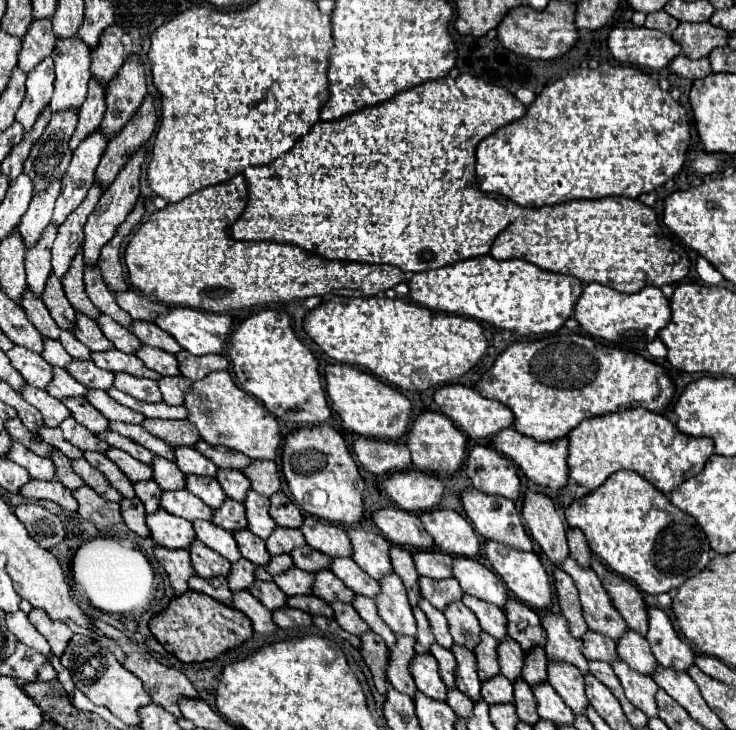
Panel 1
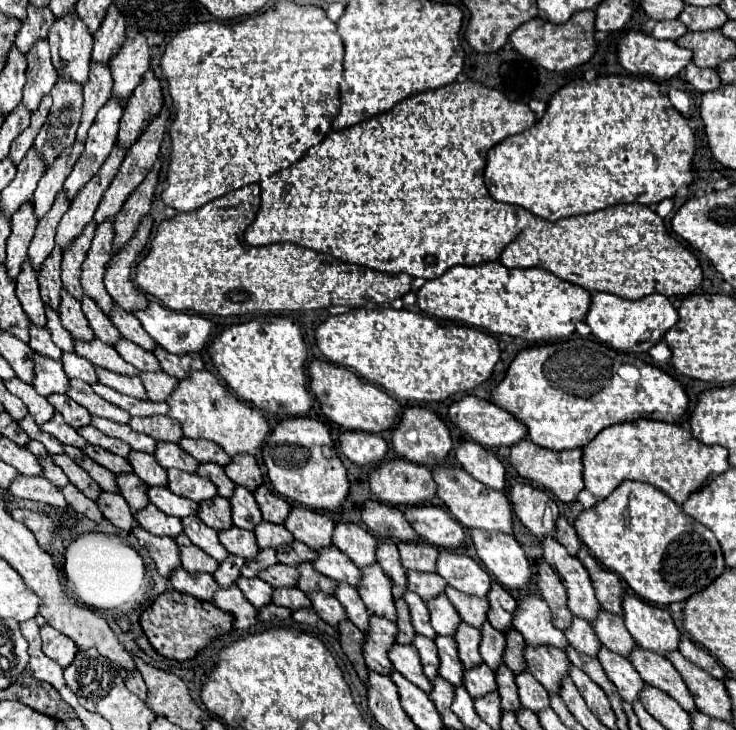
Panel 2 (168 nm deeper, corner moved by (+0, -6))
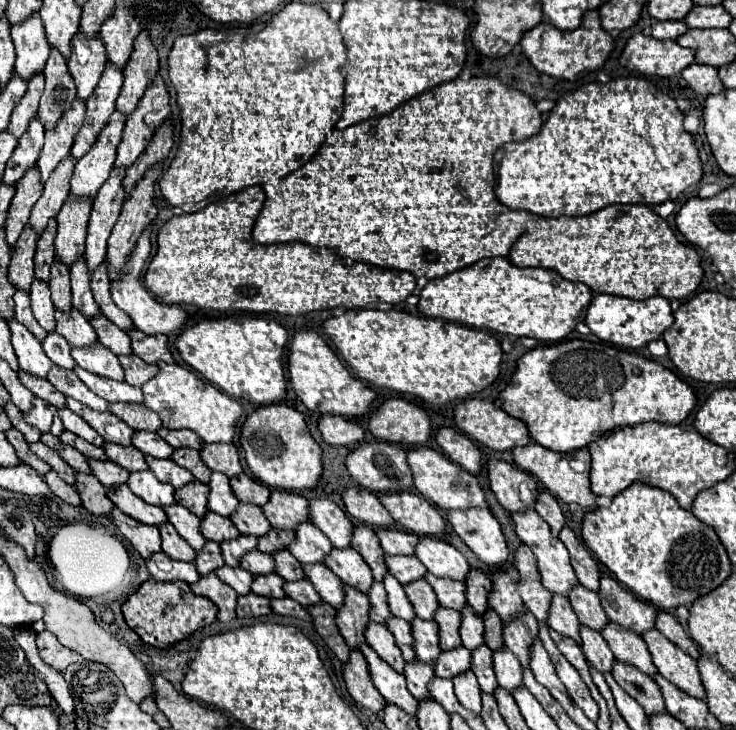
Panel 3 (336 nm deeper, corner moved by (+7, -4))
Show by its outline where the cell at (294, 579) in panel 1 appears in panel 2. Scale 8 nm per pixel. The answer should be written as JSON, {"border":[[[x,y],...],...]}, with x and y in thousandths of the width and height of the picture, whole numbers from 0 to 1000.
{"border":[[[372,774],[372,777],[364,777],[359,779],[353,788],[351,788],[356,796],[361,796],[364,801],[370,801],[372,807],[383,807],[383,804],[399,804],[405,799],[405,779],[402,777],[391,777],[391,774]]]}

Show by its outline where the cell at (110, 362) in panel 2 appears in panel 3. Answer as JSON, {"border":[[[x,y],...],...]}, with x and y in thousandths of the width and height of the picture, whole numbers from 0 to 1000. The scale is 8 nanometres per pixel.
{"border":[[[102,421],[88,429],[88,426],[77,426],[75,429],[75,437],[77,437],[77,448],[75,453],[80,459],[86,459],[96,475],[110,475],[110,473],[124,473],[126,467],[132,467],[129,462],[129,451],[124,448],[121,437],[105,426]]]}

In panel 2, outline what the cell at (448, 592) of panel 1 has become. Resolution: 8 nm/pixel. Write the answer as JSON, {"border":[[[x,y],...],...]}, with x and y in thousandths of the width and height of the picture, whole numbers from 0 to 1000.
{"border":[[[554,782],[554,807],[568,812],[576,823],[592,821],[592,815],[603,812],[606,796],[598,793],[595,785],[568,785],[568,782]]]}

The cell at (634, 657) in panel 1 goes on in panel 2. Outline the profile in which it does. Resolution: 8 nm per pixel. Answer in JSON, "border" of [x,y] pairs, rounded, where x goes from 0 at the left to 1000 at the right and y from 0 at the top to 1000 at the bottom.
{"border":[[[815,837],[807,864],[821,886],[826,886],[829,892],[834,892],[845,900],[856,900],[856,895],[864,886],[864,878],[859,875],[859,870],[853,867],[853,862],[848,856],[848,848],[840,842],[832,842],[826,837]]]}

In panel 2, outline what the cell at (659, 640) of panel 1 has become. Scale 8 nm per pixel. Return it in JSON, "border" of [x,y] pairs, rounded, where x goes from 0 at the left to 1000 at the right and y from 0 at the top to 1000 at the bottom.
{"border":[[[848,815],[848,853],[864,881],[886,895],[905,900],[924,884],[924,864],[918,862],[905,834],[880,829],[864,815]]]}

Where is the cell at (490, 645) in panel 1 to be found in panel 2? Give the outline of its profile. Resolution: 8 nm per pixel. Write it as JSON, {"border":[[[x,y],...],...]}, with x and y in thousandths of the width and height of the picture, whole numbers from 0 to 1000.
{"border":[[[625,853],[617,875],[622,881],[622,897],[633,916],[644,916],[658,908],[652,900],[652,864],[636,859],[633,853]]]}

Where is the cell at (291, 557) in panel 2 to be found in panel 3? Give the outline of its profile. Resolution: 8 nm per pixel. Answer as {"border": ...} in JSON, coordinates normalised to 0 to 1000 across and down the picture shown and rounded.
{"border":[[[368,725],[363,733],[352,736],[349,752],[368,760],[371,755],[390,749],[398,741],[398,736],[401,736],[401,730],[395,725]]]}

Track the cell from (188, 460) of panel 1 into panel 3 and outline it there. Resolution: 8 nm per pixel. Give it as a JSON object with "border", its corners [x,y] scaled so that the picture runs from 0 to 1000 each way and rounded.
{"border":[[[183,590],[178,599],[178,610],[186,612],[197,623],[208,623],[216,629],[230,629],[235,621],[232,610],[224,610],[224,604],[213,593],[197,593],[197,590]]]}

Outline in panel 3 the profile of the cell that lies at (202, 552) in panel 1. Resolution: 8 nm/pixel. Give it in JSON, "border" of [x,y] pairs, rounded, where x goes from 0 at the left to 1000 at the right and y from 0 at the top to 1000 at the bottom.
{"border":[[[224,714],[216,719],[216,727],[219,727],[221,758],[227,758],[232,766],[240,766],[240,768],[262,768],[268,758],[251,741],[246,741],[246,736],[240,736],[240,727],[235,725],[235,719]]]}

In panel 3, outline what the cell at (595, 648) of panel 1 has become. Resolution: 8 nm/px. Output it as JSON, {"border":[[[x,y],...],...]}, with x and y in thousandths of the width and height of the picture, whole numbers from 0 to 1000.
{"border":[[[757,812],[751,815],[749,834],[743,842],[743,856],[749,862],[754,862],[757,867],[781,875],[784,881],[789,878],[787,875],[787,851],[784,851],[784,845],[773,829],[773,821],[768,815],[757,815]]]}

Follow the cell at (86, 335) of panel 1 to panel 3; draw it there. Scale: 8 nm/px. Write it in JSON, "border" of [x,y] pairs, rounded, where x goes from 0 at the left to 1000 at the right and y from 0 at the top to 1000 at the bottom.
{"border":[[[75,352],[69,363],[69,379],[67,379],[67,393],[69,393],[69,410],[75,423],[91,426],[96,421],[96,388],[94,388],[94,366]]]}

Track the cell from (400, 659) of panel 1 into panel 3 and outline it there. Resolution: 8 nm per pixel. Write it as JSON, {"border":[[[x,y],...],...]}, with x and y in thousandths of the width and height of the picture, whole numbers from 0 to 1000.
{"border":[[[469,801],[466,807],[469,807],[469,823],[458,834],[455,851],[458,851],[463,870],[477,884],[477,889],[485,889],[482,873],[488,878],[493,875],[493,864],[501,851],[501,821],[493,810],[488,810],[477,801]]]}

